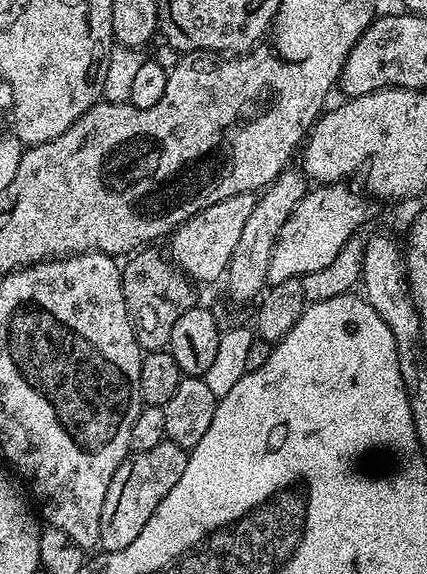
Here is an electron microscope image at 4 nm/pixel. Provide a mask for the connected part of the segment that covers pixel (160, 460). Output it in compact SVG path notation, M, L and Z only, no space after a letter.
M168 440L153 444L153 448L145 448L145 452L128 453L117 472L113 472L113 480L109 480L109 492L105 492L105 504L101 504L100 551L109 554L121 552L121 548L129 548L129 544L137 540L141 528L149 524L149 516L153 516L157 504L161 504L161 500L169 496L173 484L185 476L187 456L188 451Z

